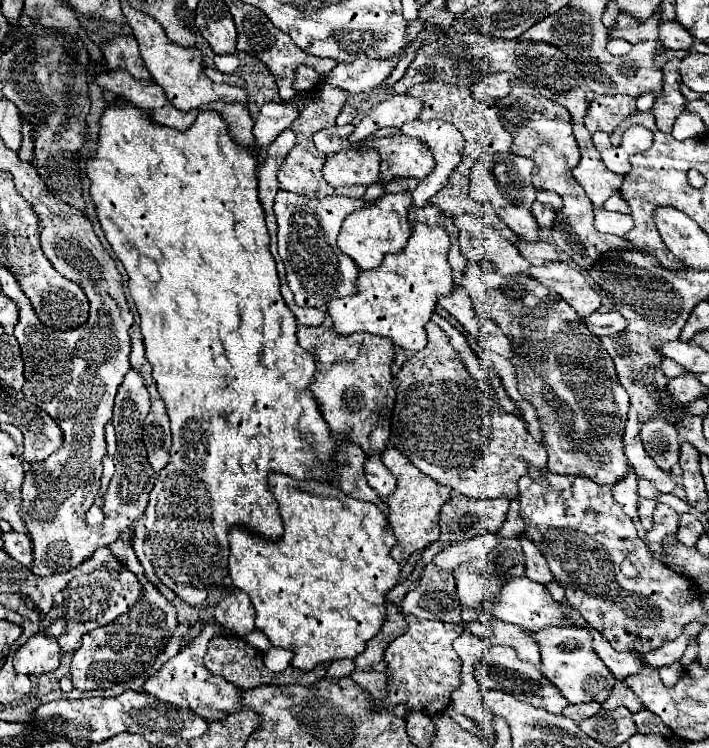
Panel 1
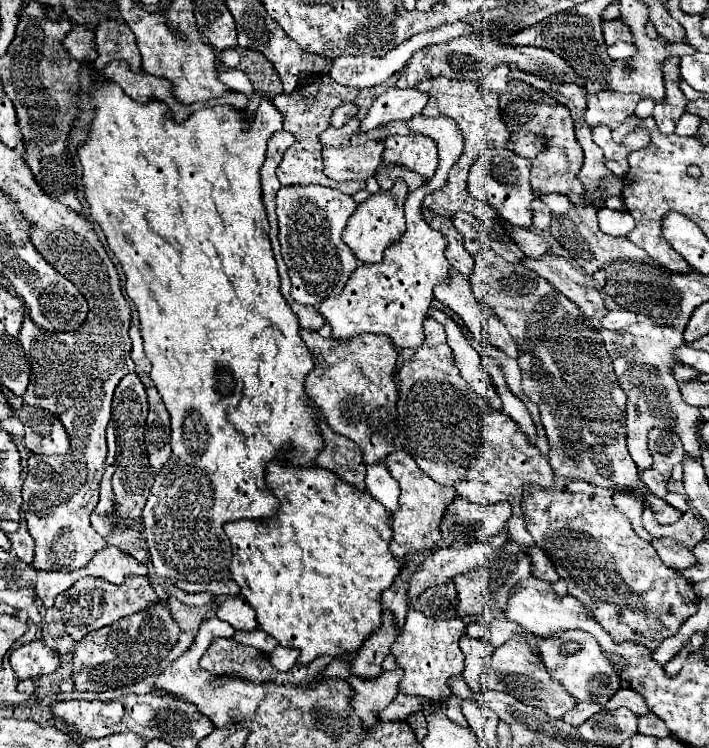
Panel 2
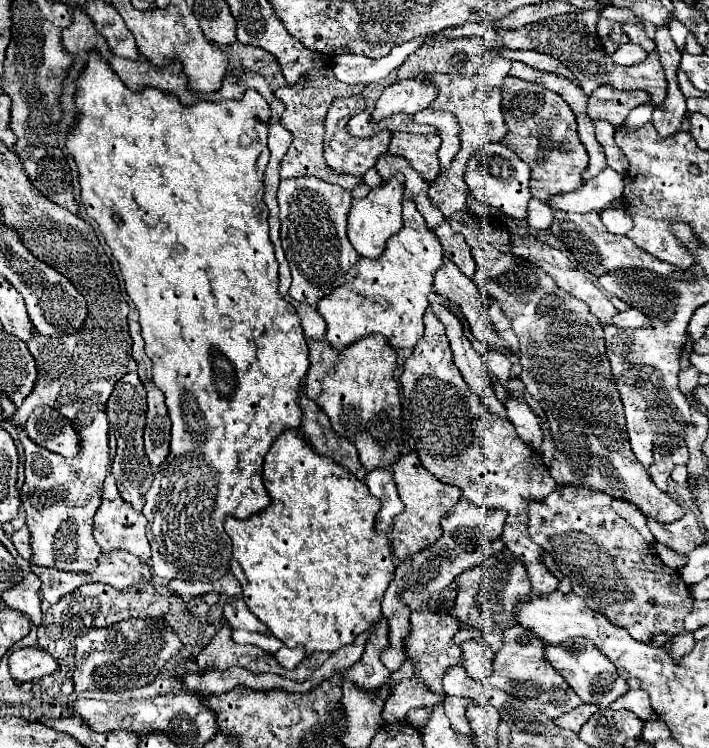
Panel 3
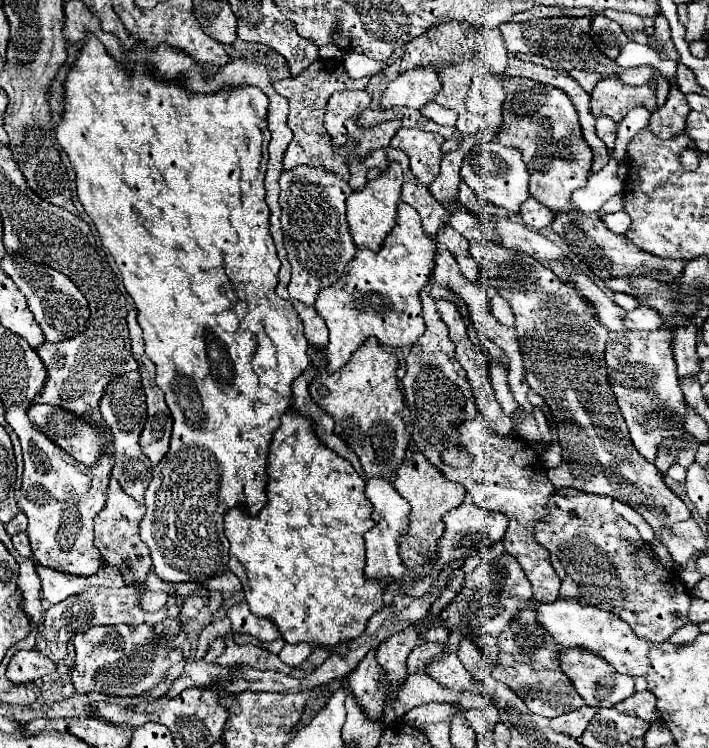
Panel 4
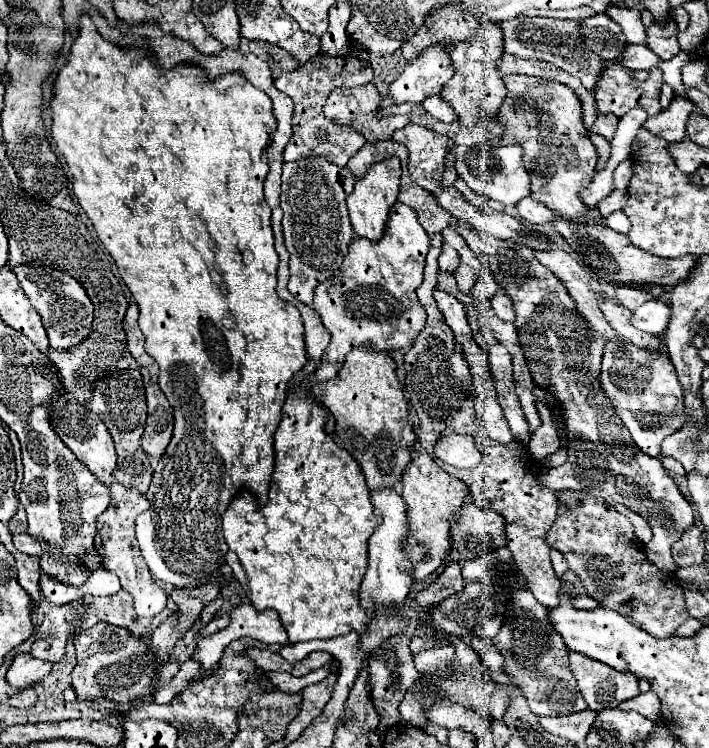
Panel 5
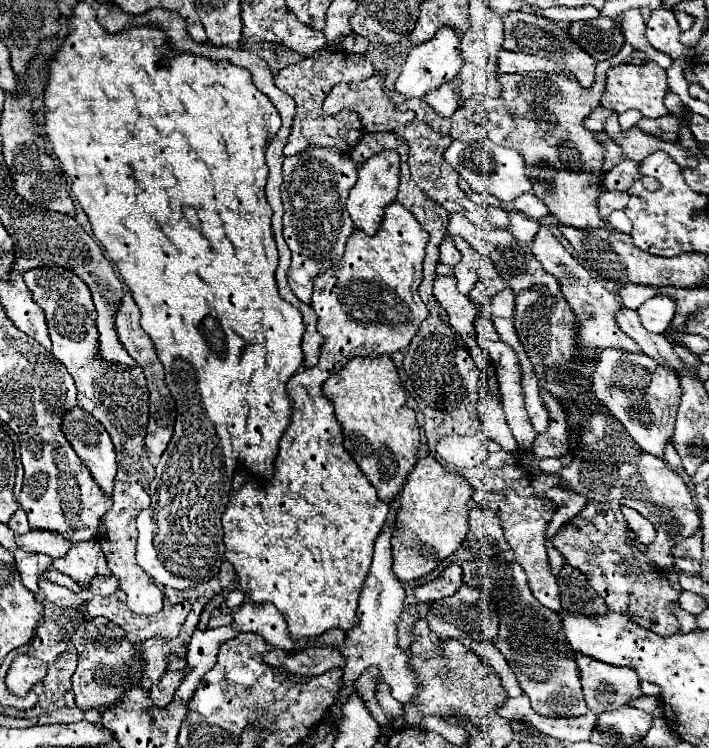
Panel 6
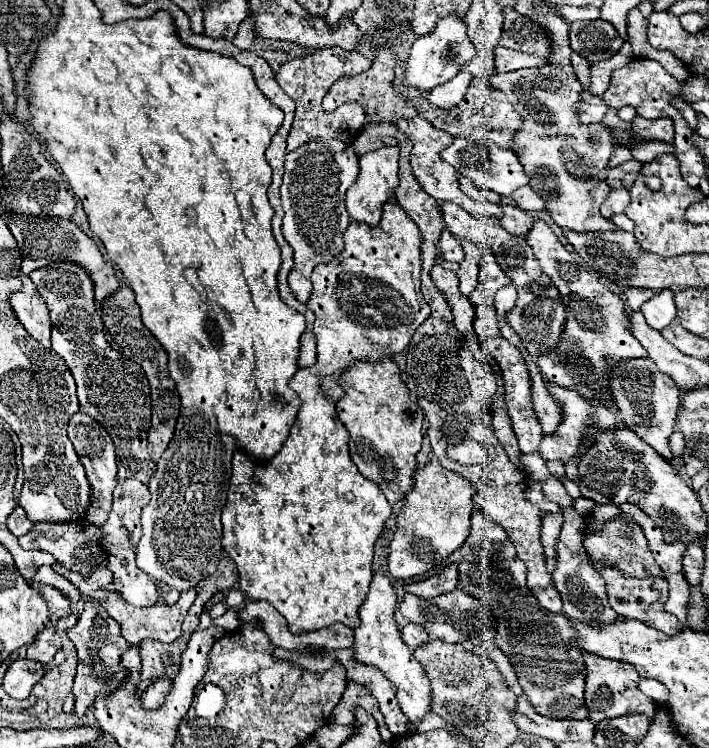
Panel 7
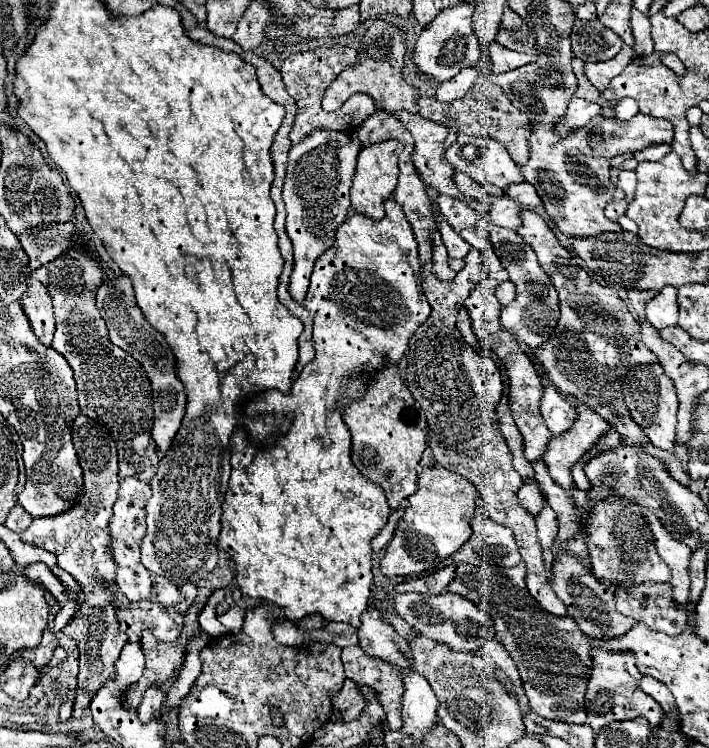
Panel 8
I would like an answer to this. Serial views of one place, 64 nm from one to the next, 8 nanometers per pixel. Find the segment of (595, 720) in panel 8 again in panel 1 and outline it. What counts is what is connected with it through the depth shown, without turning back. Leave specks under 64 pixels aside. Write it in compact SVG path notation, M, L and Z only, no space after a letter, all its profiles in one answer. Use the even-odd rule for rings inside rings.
M548 626L544 630L532 632L542 652L542 674L564 694L570 704L580 702L604 702L612 690L614 676L602 664L602 660L592 650L592 636L584 628L568 626Z

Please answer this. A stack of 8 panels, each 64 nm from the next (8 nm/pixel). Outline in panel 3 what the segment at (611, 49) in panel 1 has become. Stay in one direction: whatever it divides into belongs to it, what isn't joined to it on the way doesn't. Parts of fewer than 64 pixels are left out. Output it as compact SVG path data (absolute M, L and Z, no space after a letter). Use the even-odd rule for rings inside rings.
M628 42L628 44L621 44L611 58L619 65L632 66L636 62L642 62L646 58L646 54L640 46Z

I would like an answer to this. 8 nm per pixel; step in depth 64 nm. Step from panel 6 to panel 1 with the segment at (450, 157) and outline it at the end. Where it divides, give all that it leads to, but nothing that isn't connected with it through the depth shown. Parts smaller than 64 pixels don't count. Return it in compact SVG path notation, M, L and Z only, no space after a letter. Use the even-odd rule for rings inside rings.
M512 152L508 154L490 154L476 162L470 174L470 188L468 194L478 202L492 204L498 218L522 240L526 242L540 242L540 228L530 214L530 206L536 200L536 188L532 186L532 158L522 158Z

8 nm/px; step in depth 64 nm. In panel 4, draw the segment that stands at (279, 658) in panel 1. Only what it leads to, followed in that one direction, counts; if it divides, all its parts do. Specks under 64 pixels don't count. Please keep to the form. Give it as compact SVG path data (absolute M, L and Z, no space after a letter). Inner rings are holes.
M284 644L284 648L280 650L280 660L284 662L284 664L288 664L288 666L298 666L304 658L308 658L308 654L310 654L310 646L308 644Z

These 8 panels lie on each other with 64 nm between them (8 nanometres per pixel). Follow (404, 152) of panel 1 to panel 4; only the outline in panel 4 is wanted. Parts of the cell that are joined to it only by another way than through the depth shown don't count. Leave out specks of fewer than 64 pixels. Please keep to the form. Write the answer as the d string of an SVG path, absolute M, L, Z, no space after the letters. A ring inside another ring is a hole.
M400 128L396 136L392 138L390 146L396 150L404 150L412 162L412 172L416 178L424 184L430 186L430 182L438 176L440 172L440 146L444 136L436 132L422 132L416 128Z

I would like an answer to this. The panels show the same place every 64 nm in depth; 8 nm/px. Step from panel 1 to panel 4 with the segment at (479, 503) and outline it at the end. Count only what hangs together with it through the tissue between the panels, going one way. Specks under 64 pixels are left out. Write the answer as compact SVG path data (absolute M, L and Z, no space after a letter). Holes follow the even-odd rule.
M462 502L458 508L450 510L444 514L444 534L436 544L436 562L444 568L448 566L452 560L460 560L460 558L468 558L468 556L476 556L480 550L490 548L492 544L500 542L504 532L506 532L506 516L500 512L492 512L492 510L484 510L472 502Z

